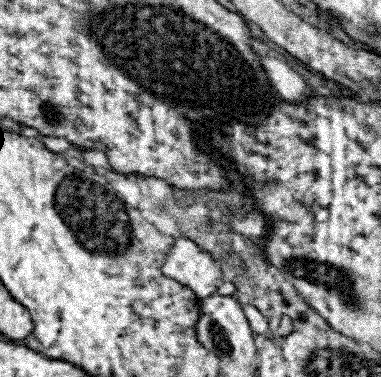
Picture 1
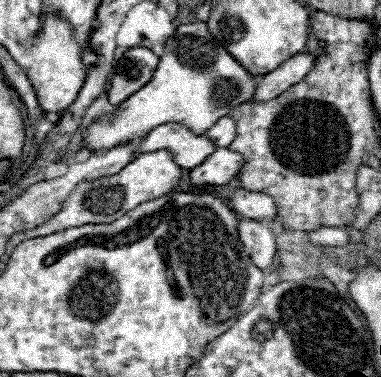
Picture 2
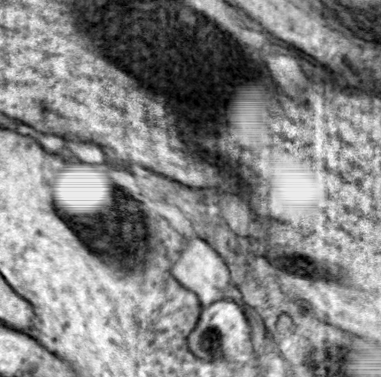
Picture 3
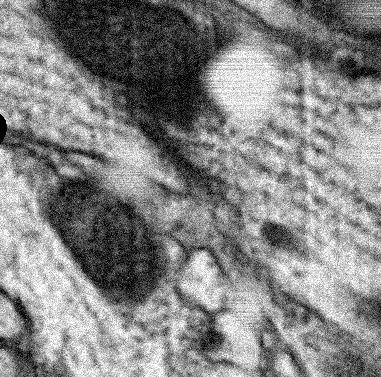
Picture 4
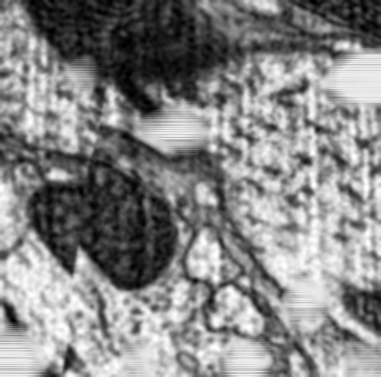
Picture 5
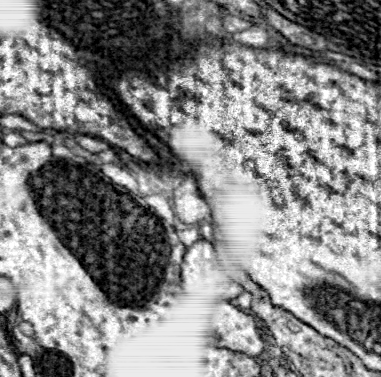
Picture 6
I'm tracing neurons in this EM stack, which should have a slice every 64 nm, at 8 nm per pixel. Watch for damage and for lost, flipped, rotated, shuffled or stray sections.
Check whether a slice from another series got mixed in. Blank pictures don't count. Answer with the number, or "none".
2

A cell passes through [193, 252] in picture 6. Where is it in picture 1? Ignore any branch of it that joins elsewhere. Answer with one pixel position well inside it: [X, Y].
[187, 264]

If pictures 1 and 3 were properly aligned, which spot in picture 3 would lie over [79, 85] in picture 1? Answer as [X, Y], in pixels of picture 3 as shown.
[77, 82]

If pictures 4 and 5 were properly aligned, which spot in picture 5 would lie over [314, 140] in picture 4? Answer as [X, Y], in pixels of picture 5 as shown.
[318, 140]

